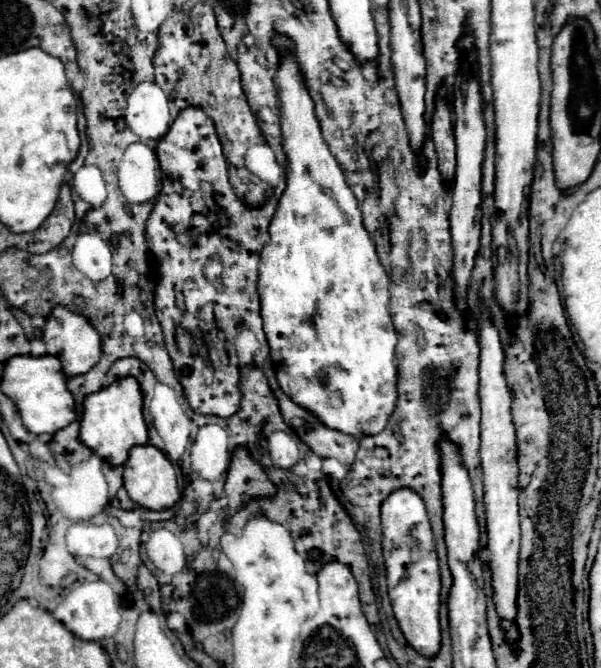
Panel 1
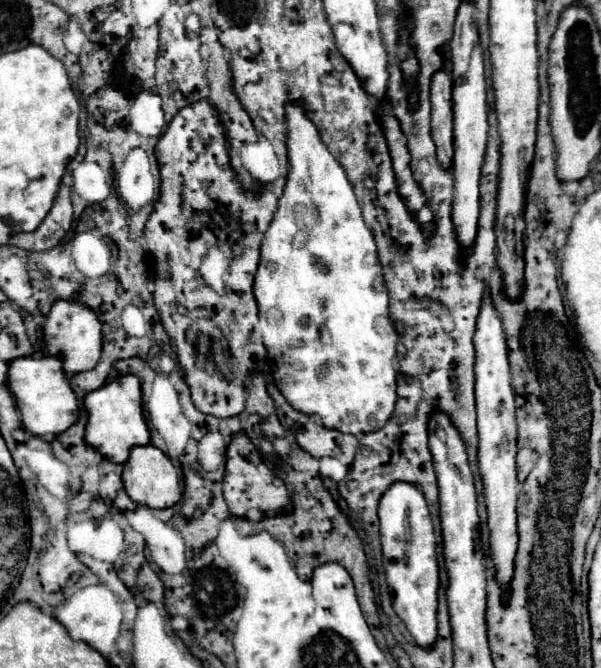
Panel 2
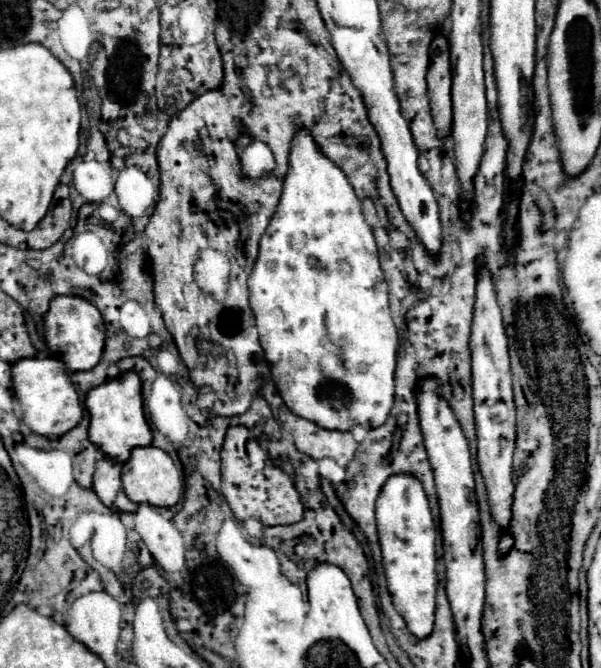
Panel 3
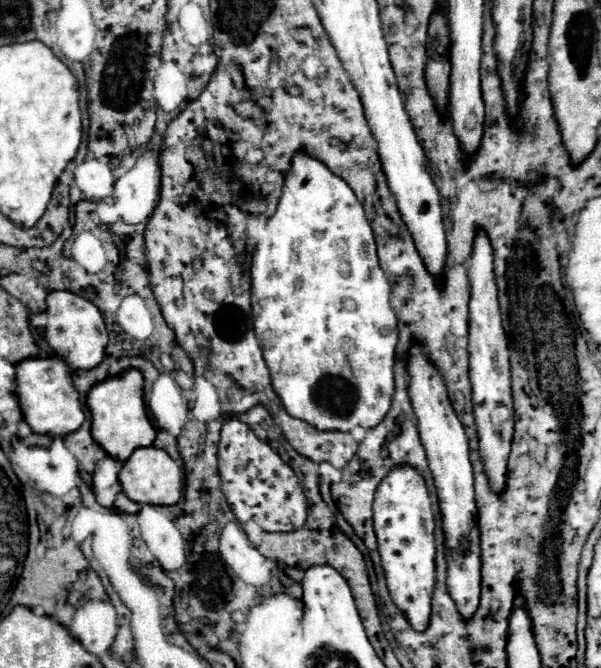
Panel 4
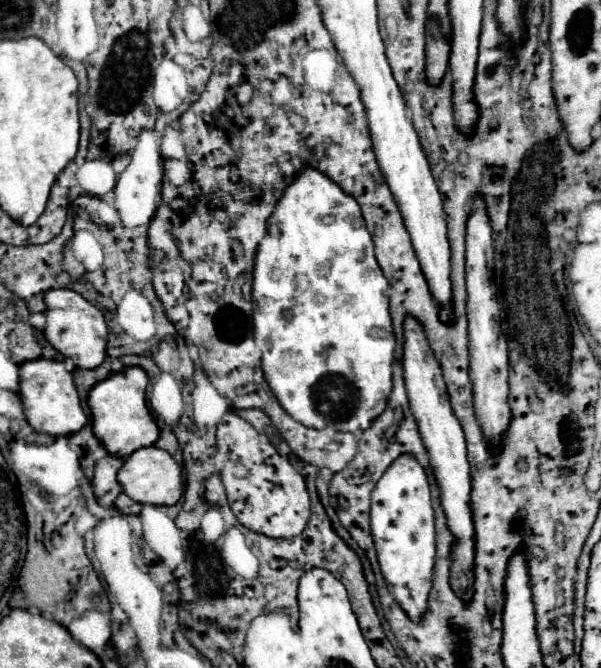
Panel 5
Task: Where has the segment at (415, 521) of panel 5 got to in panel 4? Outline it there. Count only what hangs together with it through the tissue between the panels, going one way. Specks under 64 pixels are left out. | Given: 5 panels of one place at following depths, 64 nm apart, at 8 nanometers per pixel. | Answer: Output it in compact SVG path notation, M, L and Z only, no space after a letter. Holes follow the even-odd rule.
M408 464L392 468L374 494L374 532L394 604L414 630L426 630L434 590L434 514L428 488L420 472Z

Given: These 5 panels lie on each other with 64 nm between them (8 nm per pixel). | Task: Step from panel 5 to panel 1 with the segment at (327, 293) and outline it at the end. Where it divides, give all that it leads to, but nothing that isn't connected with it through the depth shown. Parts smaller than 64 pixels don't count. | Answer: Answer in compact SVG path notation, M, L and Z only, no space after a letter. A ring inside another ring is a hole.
M276 36L274 42L286 52L276 72L280 98L282 146L288 158L286 190L278 200L276 214L270 222L270 242L260 252L258 296L264 334L270 346L276 378L288 398L308 408L328 428L362 438L384 430L394 412L396 392L396 330L388 312L390 278L382 268L376 246L362 224L356 198L344 178L342 168L328 150L322 138L314 102L300 76L298 62L292 54L292 44L286 36Z

